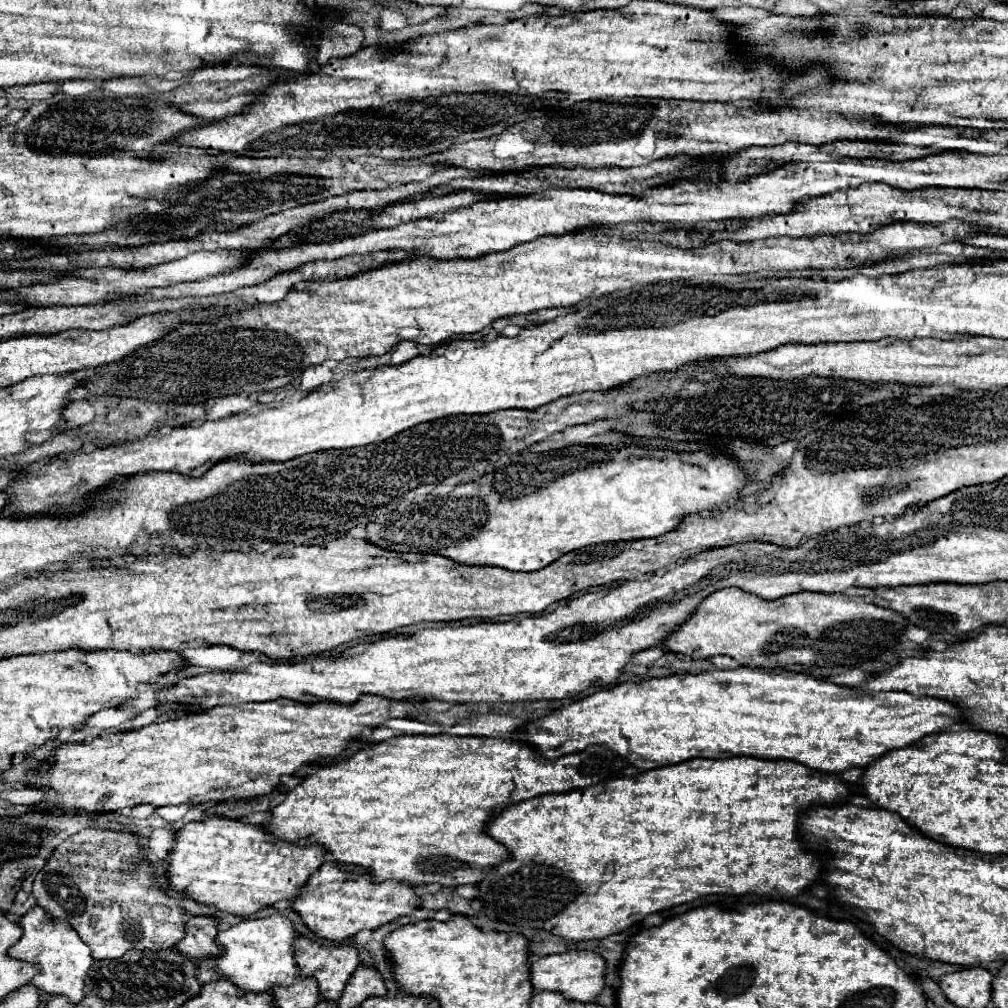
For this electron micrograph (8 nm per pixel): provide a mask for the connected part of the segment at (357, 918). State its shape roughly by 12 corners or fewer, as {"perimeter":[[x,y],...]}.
{"perimeter":[[324,862],[290,908],[342,942],[414,912],[404,882]]}

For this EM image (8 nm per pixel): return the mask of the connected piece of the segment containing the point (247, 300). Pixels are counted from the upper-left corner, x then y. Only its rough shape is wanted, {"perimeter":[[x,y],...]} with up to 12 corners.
{"perimeter":[[298,272],[242,288],[242,306],[280,302],[302,280]]}

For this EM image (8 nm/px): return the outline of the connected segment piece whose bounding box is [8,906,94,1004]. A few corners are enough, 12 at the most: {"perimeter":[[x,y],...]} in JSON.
{"perimeter":[[40,906],[20,922],[10,958],[32,962],[32,984],[84,998],[88,946]]}

